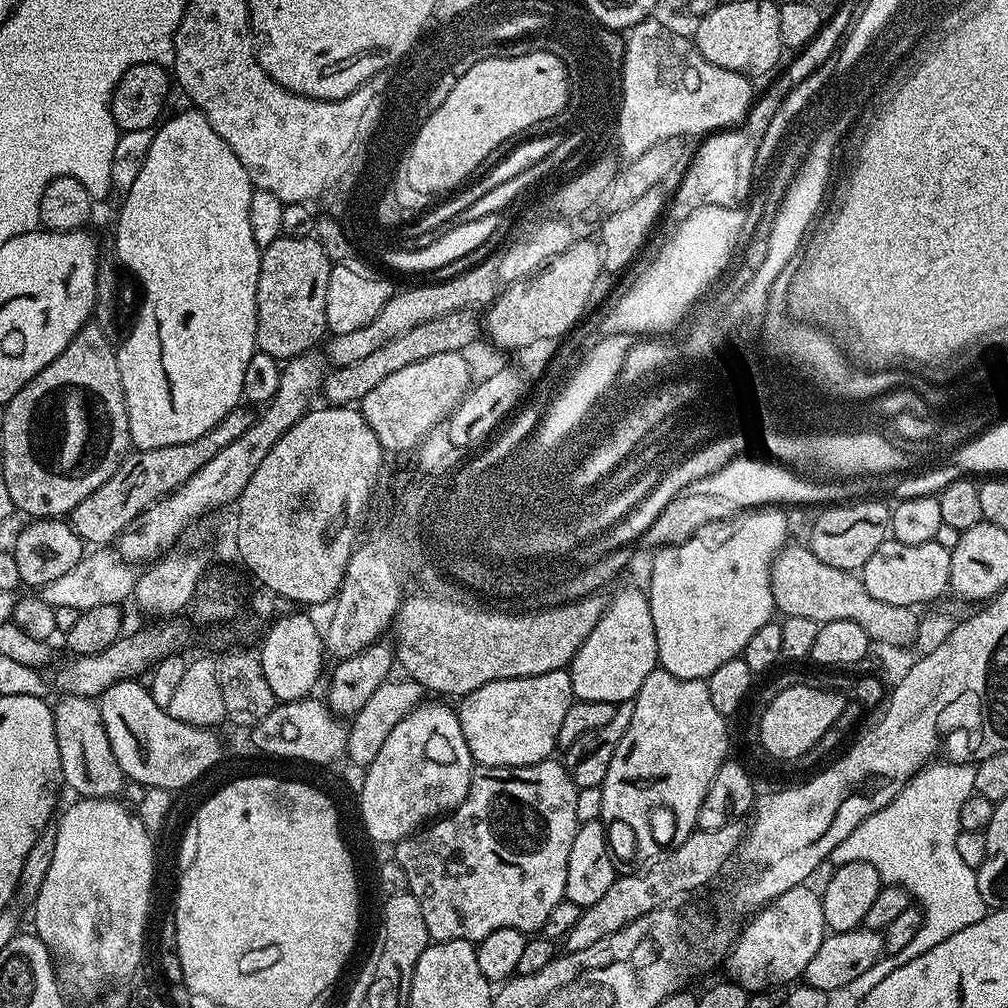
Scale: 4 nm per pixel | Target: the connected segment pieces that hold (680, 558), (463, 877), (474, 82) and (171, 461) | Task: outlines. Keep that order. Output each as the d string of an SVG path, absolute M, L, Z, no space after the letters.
M760 506L755 510L744 510L739 514L723 522L705 522L694 535L681 544L667 545L655 553L652 560L652 581L646 587L650 614L654 618L654 630L656 631L656 658L659 667L665 668L670 674L687 680L704 680L711 672L718 670L722 662L730 662L737 659L743 653L746 642L754 638L758 630L762 630L764 624L773 619L774 605L772 602L772 557L781 547L780 539L784 536L784 516L779 507Z
M549 758L536 764L524 764L520 768L485 768L477 767L472 773L470 790L466 798L451 814L429 823L412 833L411 836L395 845L394 858L406 870L408 879L407 891L418 898L418 906L422 906L422 918L426 918L428 939L432 942L442 940L471 940L479 942L494 930L513 928L525 934L536 934L543 929L546 917L558 902L564 899L566 890L566 861L570 858L570 846L574 842L574 834L578 827L576 811L578 810L578 789L570 778L567 768L559 759Z
M552 50L524 52L521 56L499 54L471 66L458 78L457 85L438 110L426 119L426 131L420 132L420 144L413 147L412 157L408 160L407 187L421 197L428 193L428 188L437 188L442 194L459 189L489 159L487 156L495 148L503 149L513 138L540 126L540 116L559 117L566 109L568 92L567 66Z
M238 406L215 428L202 434L202 438L178 446L155 448L145 452L136 450L125 456L118 471L102 485L98 495L85 498L83 511L79 513L81 516L78 531L81 537L89 545L96 544L92 546L111 545L125 528L132 525L134 518L142 515L157 500L170 495L175 488L182 487L193 474L202 470L202 466L206 466L206 462L210 462L210 458L230 446L230 442L242 438L242 434L246 434L253 422L254 416L251 416L244 406Z

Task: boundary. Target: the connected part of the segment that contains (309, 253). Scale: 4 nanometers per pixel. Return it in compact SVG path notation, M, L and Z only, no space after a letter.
M281 236L260 254L256 295L256 347L279 362L313 351L325 339L326 286L330 286L332 259L312 236Z

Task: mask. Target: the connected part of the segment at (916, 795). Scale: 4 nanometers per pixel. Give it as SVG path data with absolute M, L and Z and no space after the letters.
M932 762L920 769L910 783L882 810L870 814L838 846L834 846L830 860L839 866L846 862L870 862L878 870L885 885L899 884L906 889L909 897L918 905L923 916L921 928L914 938L898 953L884 954L874 962L870 970L863 971L846 987L853 1001L858 1001L882 978L887 978L906 962L926 954L938 942L974 926L990 909L978 891L976 869L966 866L958 854L958 834L960 815L966 798L975 793L975 767L972 764L953 764L951 762Z

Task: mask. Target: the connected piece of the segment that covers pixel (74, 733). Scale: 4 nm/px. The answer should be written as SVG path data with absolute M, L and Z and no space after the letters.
M66 694L60 699L52 709L63 783L67 787L69 784L80 798L119 797L119 792L126 785L126 777L118 766L118 758L114 758L114 750L104 726L103 709L85 696Z

